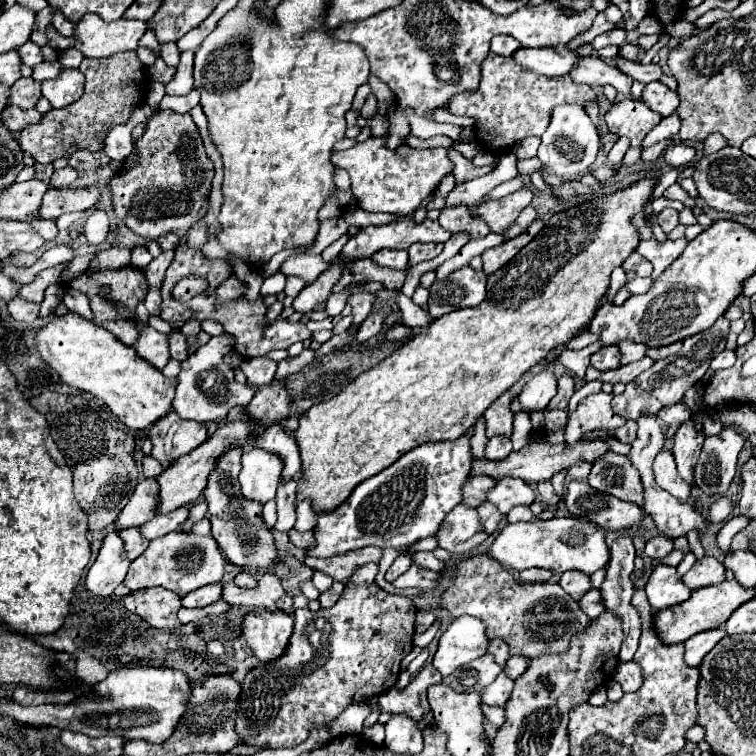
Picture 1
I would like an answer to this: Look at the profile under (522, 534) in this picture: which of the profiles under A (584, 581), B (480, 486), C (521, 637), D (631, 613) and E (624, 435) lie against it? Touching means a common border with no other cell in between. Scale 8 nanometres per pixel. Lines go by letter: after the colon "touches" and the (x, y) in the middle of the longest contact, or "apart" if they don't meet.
A: touches (577, 570)
B: apart
C: touches (496, 560)
D: touches (609, 557)
E: apart

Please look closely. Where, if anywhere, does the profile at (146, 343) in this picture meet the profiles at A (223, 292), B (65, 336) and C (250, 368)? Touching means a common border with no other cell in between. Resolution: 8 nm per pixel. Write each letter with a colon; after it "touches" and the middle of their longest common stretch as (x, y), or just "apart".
A: apart
B: touches (146, 360)
C: apart

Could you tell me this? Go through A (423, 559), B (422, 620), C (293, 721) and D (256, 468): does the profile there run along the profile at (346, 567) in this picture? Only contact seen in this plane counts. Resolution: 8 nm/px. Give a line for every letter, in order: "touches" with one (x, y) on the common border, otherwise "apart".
A: apart
B: apart
C: touches (359, 567)
D: apart

